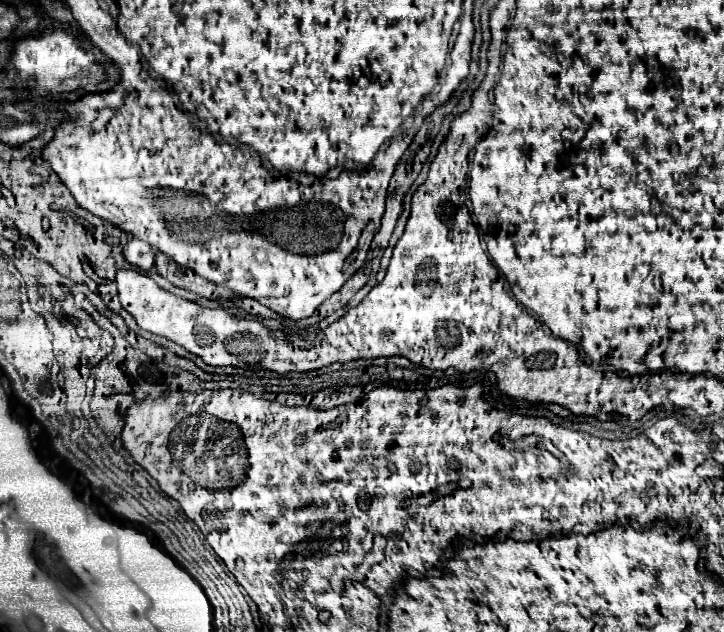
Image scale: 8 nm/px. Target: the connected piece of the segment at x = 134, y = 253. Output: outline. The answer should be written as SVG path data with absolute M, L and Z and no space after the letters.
M132 238L124 246L124 256L132 266L138 266L144 272L154 270L154 248L150 244L146 244L144 240Z

